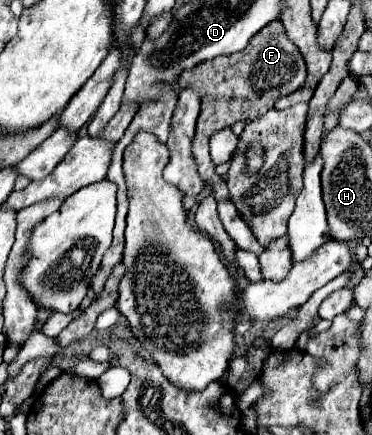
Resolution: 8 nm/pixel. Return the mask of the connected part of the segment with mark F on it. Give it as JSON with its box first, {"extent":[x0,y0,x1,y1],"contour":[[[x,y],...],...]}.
{"extent":[180,21,306,201],"contour":[[[280,21],[268,23],[268,27],[260,29],[244,51],[236,55],[222,55],[210,61],[202,61],[192,69],[186,69],[180,75],[180,87],[192,87],[202,97],[202,107],[196,123],[196,135],[192,141],[192,155],[198,163],[198,173],[204,181],[212,183],[216,201],[228,201],[228,187],[220,175],[214,173],[214,163],[208,153],[208,139],[214,131],[224,127],[232,127],[236,121],[254,119],[256,115],[264,115],[264,111],[272,109],[274,101],[282,95],[288,95],[300,88],[306,80],[306,65],[303,56],[284,33]]]}

